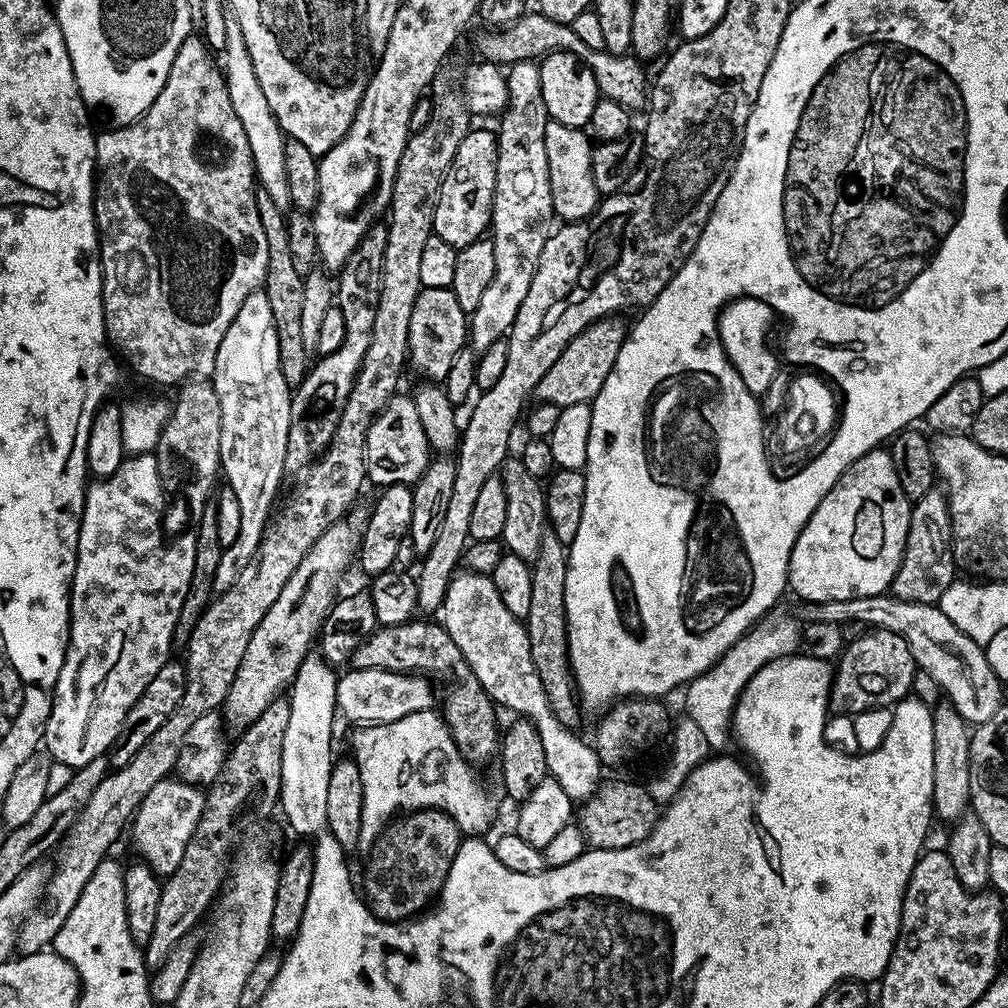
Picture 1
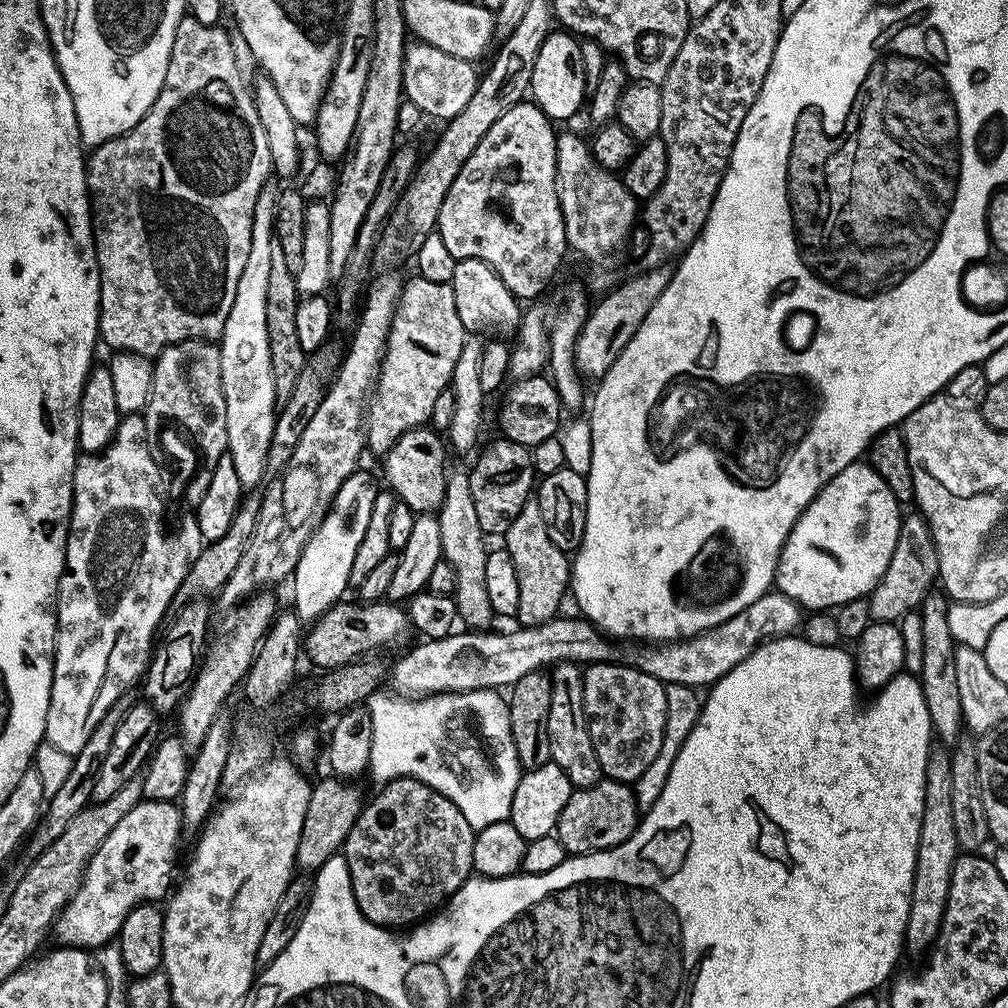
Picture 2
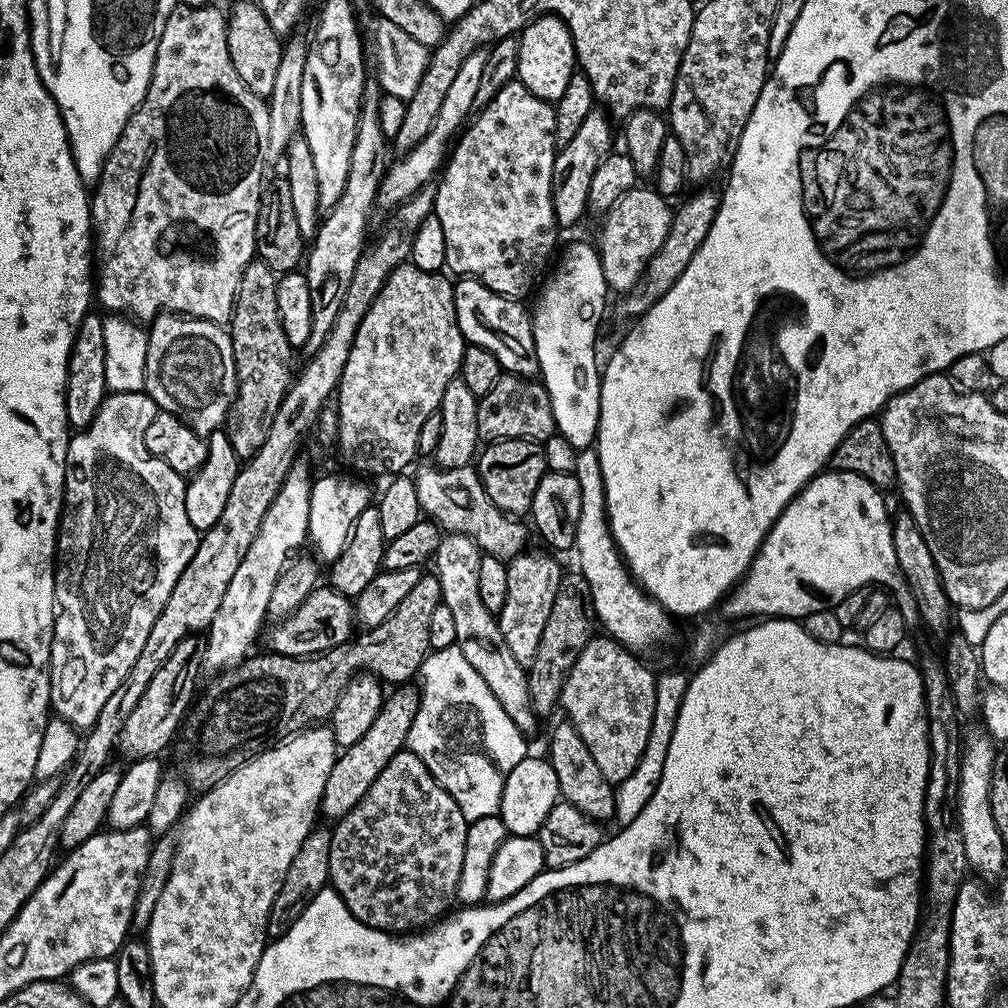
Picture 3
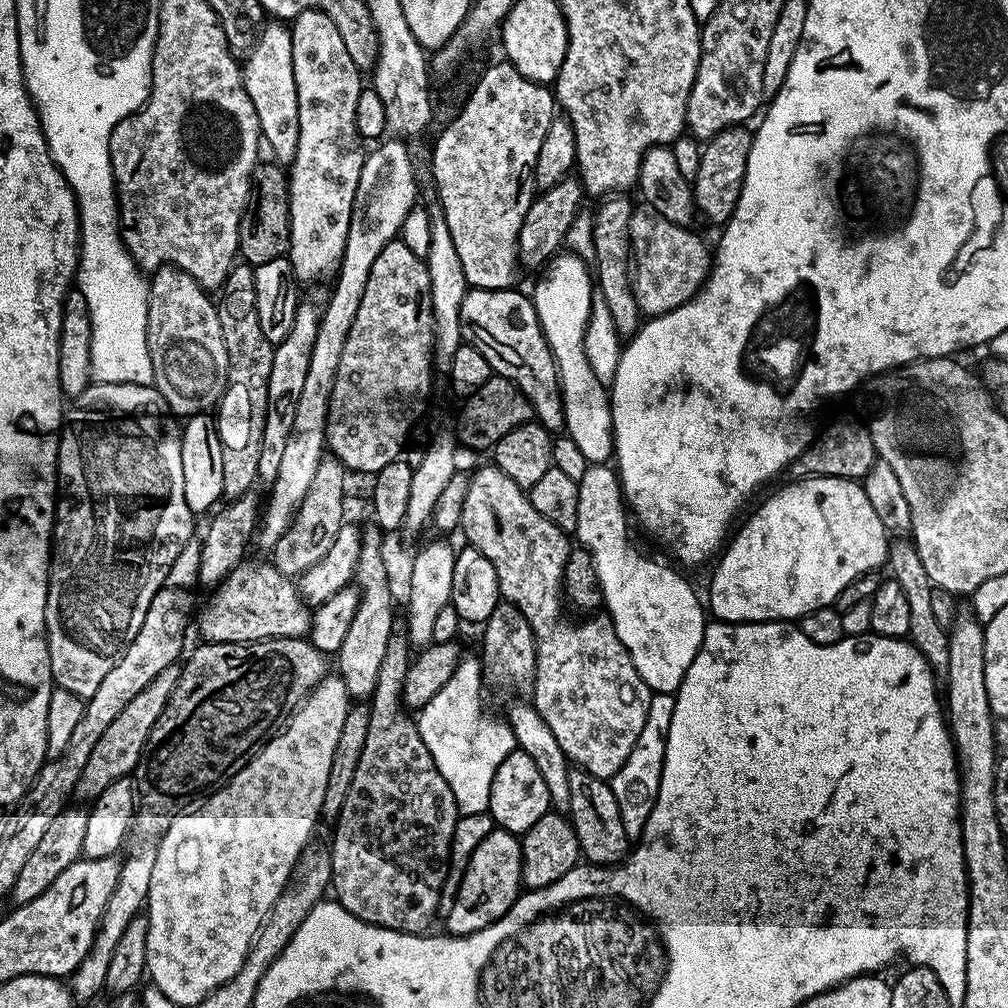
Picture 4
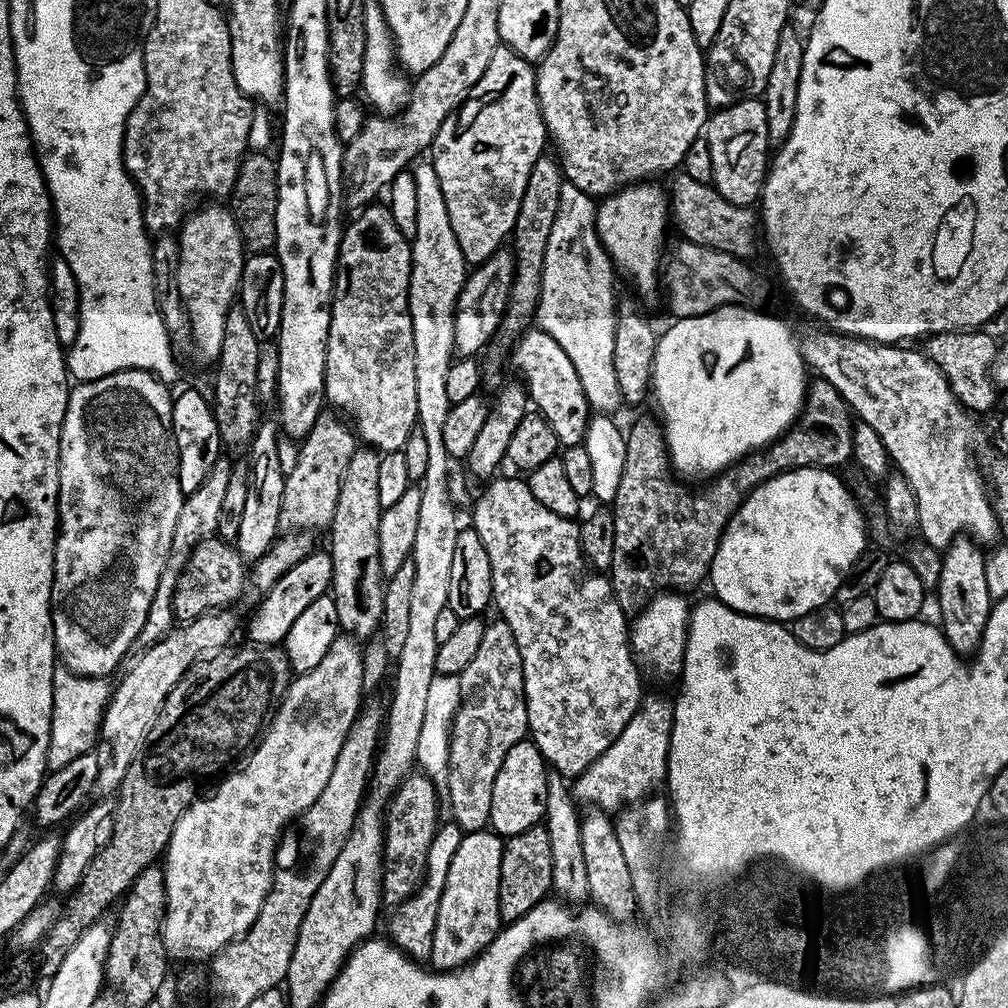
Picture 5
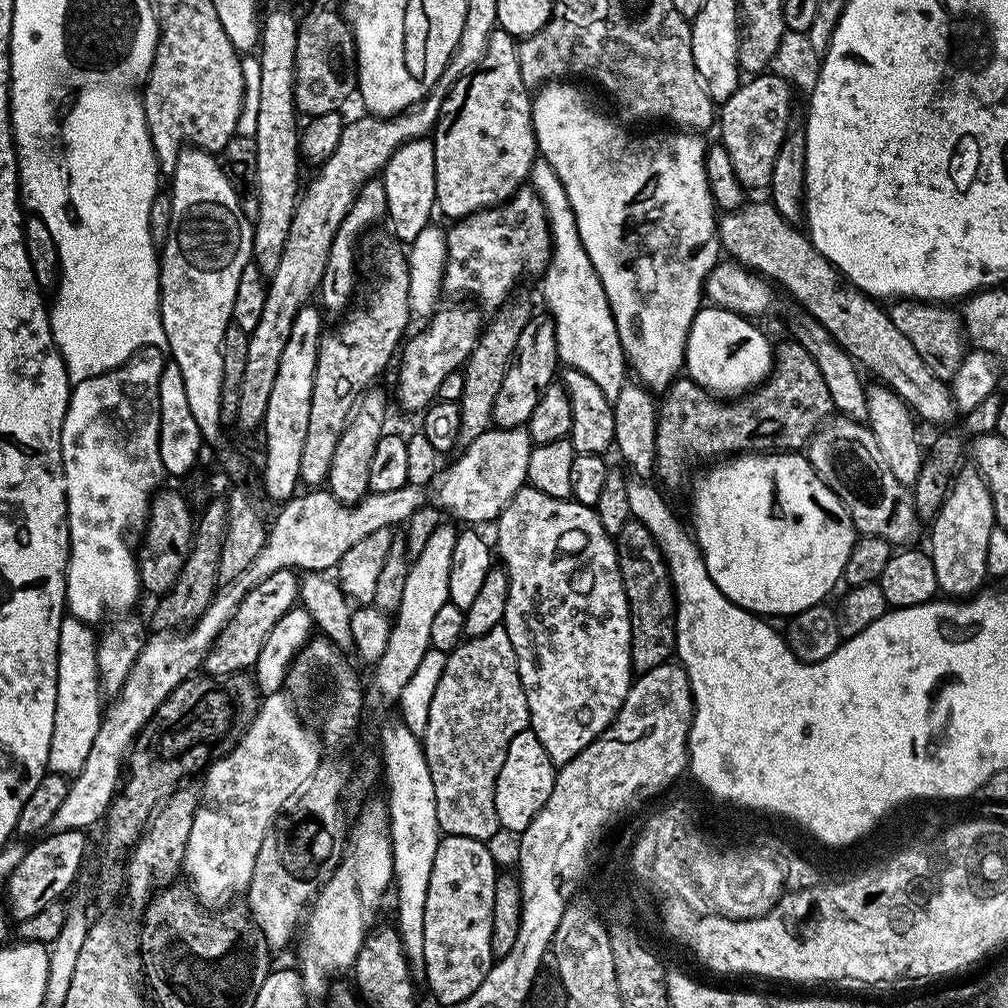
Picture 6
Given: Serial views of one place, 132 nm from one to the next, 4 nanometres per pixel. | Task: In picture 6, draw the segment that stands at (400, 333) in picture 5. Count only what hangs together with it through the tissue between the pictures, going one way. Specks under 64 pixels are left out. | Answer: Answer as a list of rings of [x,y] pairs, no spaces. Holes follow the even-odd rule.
[[[383,179],[367,180],[362,190],[358,190],[346,218],[342,218],[342,226],[338,226],[338,234],[334,234],[334,246],[330,246],[330,258],[326,258],[326,270],[322,274],[322,282],[318,289],[318,300],[321,300],[319,303],[325,313],[340,311],[343,313],[353,303],[352,295],[356,292],[356,247],[360,242],[362,244],[362,237],[369,231],[367,228],[371,224],[385,219],[387,210],[386,186]]]

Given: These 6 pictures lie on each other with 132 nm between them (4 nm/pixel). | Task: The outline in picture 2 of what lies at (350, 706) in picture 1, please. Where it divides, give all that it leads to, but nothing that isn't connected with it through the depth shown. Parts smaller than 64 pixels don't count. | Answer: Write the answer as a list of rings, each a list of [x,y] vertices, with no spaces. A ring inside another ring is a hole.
[[[553,618],[545,624],[533,628],[517,627],[517,632],[496,632],[497,630],[456,630],[451,636],[441,640],[425,639],[424,644],[412,648],[396,665],[391,665],[390,680],[396,683],[395,691],[405,698],[431,696],[438,692],[469,692],[470,690],[504,690],[518,682],[518,678],[526,678],[526,674],[539,672],[549,666],[561,662],[571,662],[581,666],[590,664],[607,664],[615,661],[616,648],[611,639],[601,632],[589,620],[560,620]]]

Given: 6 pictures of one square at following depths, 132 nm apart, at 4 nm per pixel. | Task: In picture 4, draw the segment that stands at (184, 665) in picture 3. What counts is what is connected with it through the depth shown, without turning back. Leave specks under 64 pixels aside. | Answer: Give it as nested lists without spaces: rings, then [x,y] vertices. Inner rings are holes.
[[[175,664],[162,670],[161,674],[158,674],[157,678],[154,678],[118,714],[118,717],[110,722],[109,729],[102,734],[101,738],[98,738],[98,743],[94,746],[93,752],[90,753],[90,758],[86,762],[82,774],[78,774],[78,782],[74,793],[75,799],[80,799],[77,801],[95,802],[107,786],[112,785],[114,781],[129,777],[135,771],[140,762],[141,754],[144,753],[145,744],[149,740],[150,730],[153,729],[154,722],[161,716],[174,686],[178,682],[180,669],[181,667]]]

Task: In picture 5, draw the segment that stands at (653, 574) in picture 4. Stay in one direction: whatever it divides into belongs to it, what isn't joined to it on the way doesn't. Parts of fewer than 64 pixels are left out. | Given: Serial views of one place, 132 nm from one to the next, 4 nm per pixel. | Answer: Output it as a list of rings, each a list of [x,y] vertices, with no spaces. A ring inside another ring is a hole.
[[[667,591],[652,597],[647,607],[631,623],[629,643],[639,669],[656,680],[676,679],[683,673],[688,616],[691,607],[681,593]]]

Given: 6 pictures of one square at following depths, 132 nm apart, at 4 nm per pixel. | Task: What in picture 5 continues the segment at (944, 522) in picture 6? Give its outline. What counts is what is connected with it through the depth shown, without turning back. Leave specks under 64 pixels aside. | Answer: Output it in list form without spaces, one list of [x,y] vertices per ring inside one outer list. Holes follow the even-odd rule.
[[[961,534],[943,549],[942,574],[934,589],[940,603],[940,620],[946,642],[961,657],[968,658],[980,651],[986,622],[992,613],[992,595],[986,590],[985,549],[967,534]]]

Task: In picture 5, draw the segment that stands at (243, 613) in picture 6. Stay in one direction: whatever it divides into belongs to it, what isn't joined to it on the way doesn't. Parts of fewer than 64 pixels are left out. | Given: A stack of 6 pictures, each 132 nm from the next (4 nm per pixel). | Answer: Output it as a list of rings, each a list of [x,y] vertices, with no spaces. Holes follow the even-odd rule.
[[[313,550],[302,562],[298,562],[274,586],[270,586],[261,596],[256,613],[248,620],[247,639],[261,646],[283,645],[286,634],[290,634],[290,626],[316,599],[329,595],[332,586],[332,553],[331,551]]]

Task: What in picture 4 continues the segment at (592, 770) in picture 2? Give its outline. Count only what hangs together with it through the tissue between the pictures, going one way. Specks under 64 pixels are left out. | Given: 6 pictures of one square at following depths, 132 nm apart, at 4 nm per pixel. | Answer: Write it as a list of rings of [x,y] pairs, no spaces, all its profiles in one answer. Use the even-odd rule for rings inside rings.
[[[573,767],[569,771],[569,782],[570,806],[567,815],[576,831],[583,859],[597,866],[615,866],[621,863],[630,851],[630,839],[622,824],[618,798],[614,798],[609,781],[600,780],[594,774]]]

